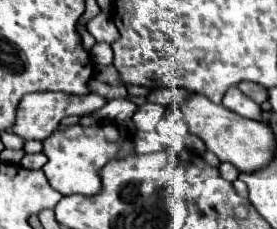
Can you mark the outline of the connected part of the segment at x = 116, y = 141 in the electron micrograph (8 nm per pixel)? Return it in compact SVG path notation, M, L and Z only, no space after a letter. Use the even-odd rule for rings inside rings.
M74 125L68 129L56 129L48 139L44 139L44 153L48 155L48 163L42 167L42 171L46 173L48 183L62 195L88 195L88 197L96 195L100 191L98 171L104 167L104 163L108 163L110 159L114 159L118 155L122 141L124 139L114 125L92 125L92 127Z

